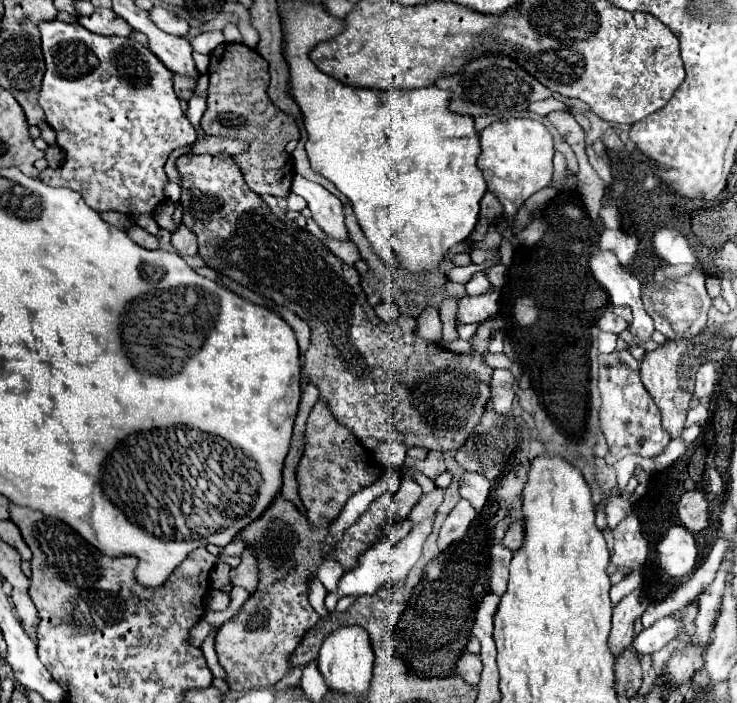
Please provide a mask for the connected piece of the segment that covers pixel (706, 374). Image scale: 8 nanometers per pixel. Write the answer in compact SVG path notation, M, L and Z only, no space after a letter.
M705 362L697 370L697 384L695 384L695 398L701 402L707 402L715 392L715 362Z

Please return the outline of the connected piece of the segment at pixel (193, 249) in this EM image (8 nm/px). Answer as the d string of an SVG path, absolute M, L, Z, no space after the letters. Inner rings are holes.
M183 224L173 232L171 242L173 242L175 250L181 256L197 256L197 240L195 240L195 234L191 230L187 230Z

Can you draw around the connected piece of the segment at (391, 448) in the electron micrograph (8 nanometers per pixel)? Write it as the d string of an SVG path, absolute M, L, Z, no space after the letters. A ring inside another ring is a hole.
M389 440L389 442L379 444L373 450L373 456L385 468L401 468L403 460L405 460L405 452L407 452L405 444L399 444L399 440Z

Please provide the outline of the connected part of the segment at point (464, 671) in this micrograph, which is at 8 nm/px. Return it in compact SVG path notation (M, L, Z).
M463 654L457 662L457 668L455 668L455 674L461 676L467 684L479 684L481 680L481 670L483 670L483 664L481 664L481 658L479 654Z

